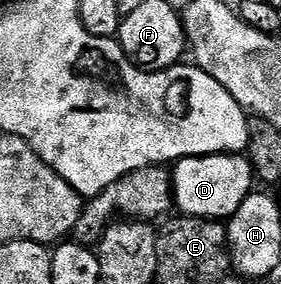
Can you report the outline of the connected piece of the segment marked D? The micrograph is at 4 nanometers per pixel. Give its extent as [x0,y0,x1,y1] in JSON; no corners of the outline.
[173,154,253,222]

